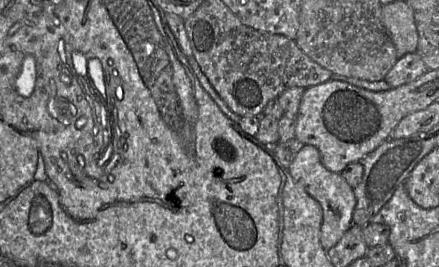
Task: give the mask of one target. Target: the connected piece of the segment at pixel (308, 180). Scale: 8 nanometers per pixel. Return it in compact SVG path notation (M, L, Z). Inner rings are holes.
M304 145L288 167L291 177L301 184L306 192L322 207L320 243L327 251L334 247L347 230L353 226L353 212L356 206L354 188L347 183L341 173L329 171L321 161L319 150L312 145Z

